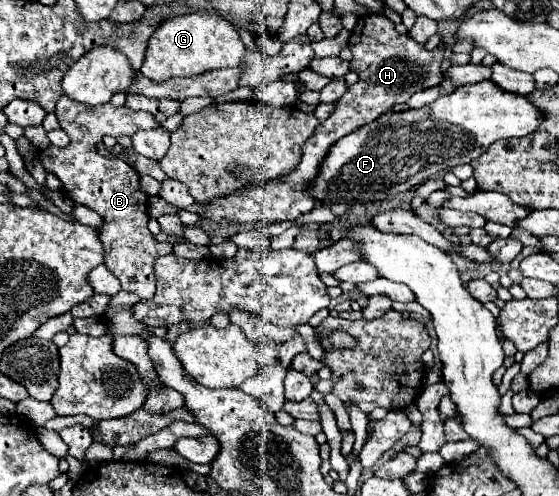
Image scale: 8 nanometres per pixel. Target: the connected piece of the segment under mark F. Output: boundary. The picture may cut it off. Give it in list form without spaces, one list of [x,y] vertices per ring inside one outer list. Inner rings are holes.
[[[490,80],[460,86],[452,94],[434,100],[422,112],[428,118],[426,122],[432,122],[422,124],[422,132],[418,128],[418,114],[414,110],[404,110],[396,114],[386,112],[378,120],[338,140],[326,156],[320,176],[316,178],[316,186],[312,190],[314,198],[326,202],[326,206],[334,202],[354,204],[386,200],[388,196],[410,190],[432,176],[448,172],[448,168],[456,164],[470,164],[474,158],[484,154],[492,142],[526,136],[542,122],[540,110],[524,96],[510,94],[500,86],[494,86]]]

